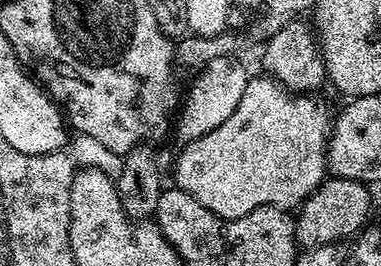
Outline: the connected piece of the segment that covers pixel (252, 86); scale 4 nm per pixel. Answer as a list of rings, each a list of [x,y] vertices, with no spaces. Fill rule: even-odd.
[[[250,77],[235,112],[219,128],[211,128],[199,140],[184,143],[185,151],[177,158],[176,189],[187,192],[203,208],[226,220],[247,216],[247,212],[255,212],[260,206],[300,207],[327,177],[331,110],[329,114],[328,108],[308,93],[293,93],[271,77],[260,77]]]

